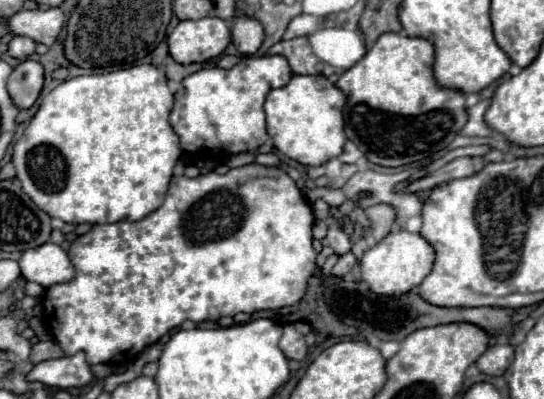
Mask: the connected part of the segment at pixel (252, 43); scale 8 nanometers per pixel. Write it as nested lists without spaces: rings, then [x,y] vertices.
[[[236,16],[232,20],[232,42],[240,54],[250,56],[254,54],[264,40],[262,24],[248,16]]]

